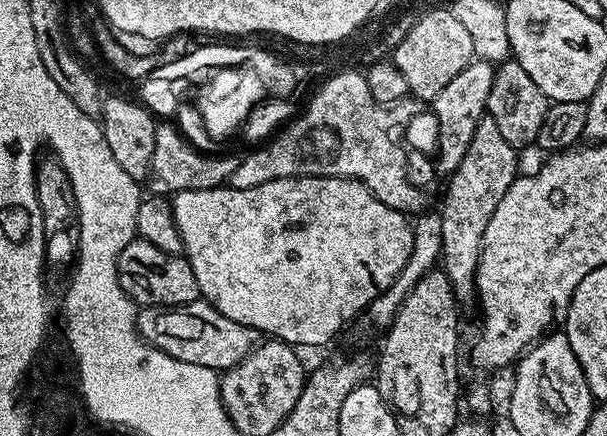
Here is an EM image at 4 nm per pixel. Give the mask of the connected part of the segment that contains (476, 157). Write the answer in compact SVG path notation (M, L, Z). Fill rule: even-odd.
M484 115L477 123L477 131L473 131L473 143L469 143L469 151L465 151L465 159L450 174L451 183L447 187L447 195L441 208L441 239L443 255L441 268L449 275L453 283L455 299L460 303L476 296L475 276L479 270L479 257L483 254L483 236L485 227L489 227L489 219L493 219L493 211L497 211L497 203L505 191L509 191L520 172L517 150L505 143L501 131L497 131L497 123Z

